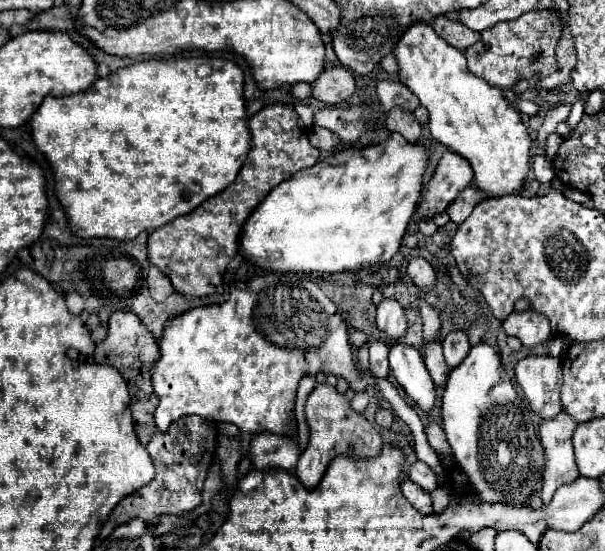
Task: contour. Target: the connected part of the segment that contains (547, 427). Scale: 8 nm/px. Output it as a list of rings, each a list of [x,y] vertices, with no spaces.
[[[560,411],[554,421],[542,421],[540,443],[546,453],[544,473],[542,473],[542,503],[547,505],[559,486],[576,481],[578,469],[572,453],[572,433],[578,423]]]

